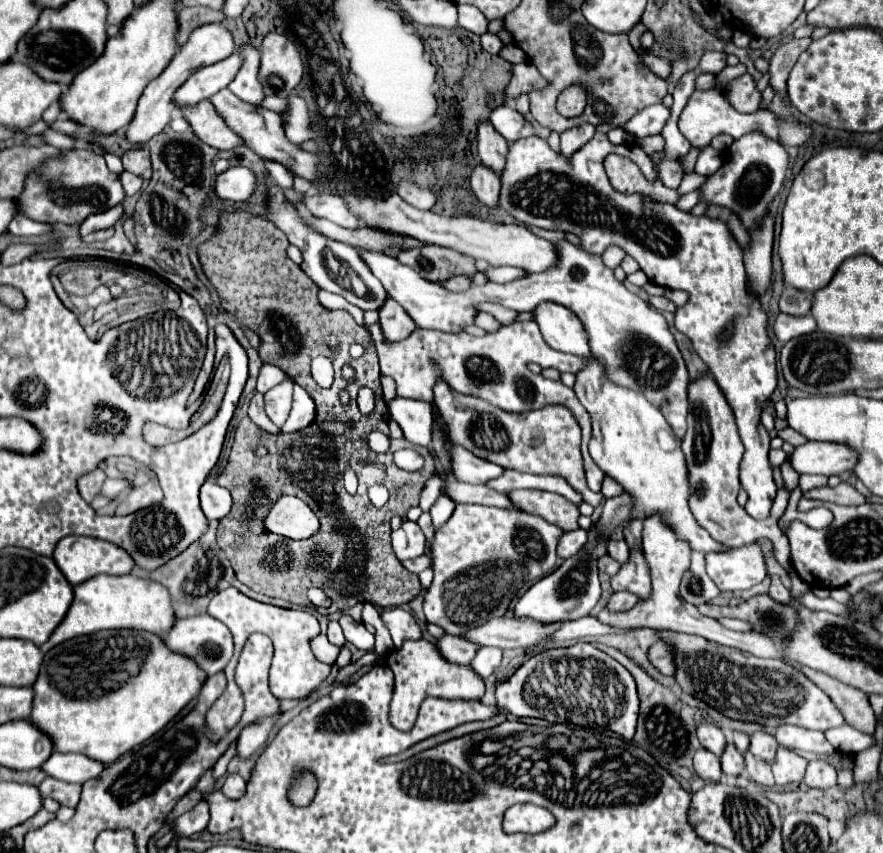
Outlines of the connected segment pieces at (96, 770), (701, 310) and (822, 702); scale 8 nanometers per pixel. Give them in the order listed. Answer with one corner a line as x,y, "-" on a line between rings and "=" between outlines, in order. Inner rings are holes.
54,752
44,764
42,770
58,780
68,780
76,784
84,784
90,778
96,778
102,772
104,764
90,760
84,754
60,754
=
596,132
584,148
576,150
570,158
566,158
562,152
554,152
548,144
548,140
538,136
528,136
522,140
516,140
510,144
506,168
500,176
502,190
500,190
500,206
508,210
520,224
524,226
538,226
546,230
560,230
560,232
572,232
580,238
582,250
602,256
602,252
608,246
618,246
626,254
630,254
640,268
646,272
648,280
670,288
670,290
684,290
688,292
688,312
676,312
676,328
686,334
698,352
698,356
708,364
714,380
718,382
720,390
724,392
734,416
738,434
744,442
744,458
740,462
740,484
748,494
746,512
756,520
766,520
770,516
770,508
774,504
776,496
776,482
772,478
772,468
768,462
768,450
770,450
770,436
760,424
760,412
762,404
770,398
770,394
776,388
776,354
774,346
768,338
766,330
766,314
760,308
760,302
752,298
746,290
746,272
742,264
742,248
738,246
736,238
732,236
730,228
722,220
714,220
710,216
694,216
692,212
680,210
674,204
662,204
654,202
650,198
644,198
640,194
620,194
612,188
606,172
604,172
604,158
608,154
622,154
634,160
640,167
645,178
651,182
656,179
656,172
651,158
638,146
630,144
612,144
604,132
-
728,328
732,336
728,342
720,342
718,334
=
660,630
660,638
676,644
676,680
680,686
730,718
758,722
768,728
796,724
810,730
828,730
846,724
844,714
832,704
830,696
782,660
758,658
692,634

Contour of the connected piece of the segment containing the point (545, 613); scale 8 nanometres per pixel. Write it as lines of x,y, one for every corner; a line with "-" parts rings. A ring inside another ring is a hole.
622,492
620,496
608,498
602,508
600,520
594,524
592,530
588,530
588,542
582,546
582,550
568,560
562,562
560,568
556,568
552,574
538,580
514,606
516,616
530,616
540,622
558,622
558,620
578,620
582,616
588,616
590,610
596,606
600,598
600,582
598,582
598,558
602,558
610,540
610,534
620,526
628,524
634,516
634,496
628,492

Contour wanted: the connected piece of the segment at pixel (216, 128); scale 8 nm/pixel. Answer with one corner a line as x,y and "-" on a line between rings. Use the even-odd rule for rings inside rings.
202,100
196,106
184,108
182,116
188,118
194,134
200,136
200,140
204,140
212,148
232,150
244,144
244,140
236,136
236,132
226,124
226,120
216,112
210,100

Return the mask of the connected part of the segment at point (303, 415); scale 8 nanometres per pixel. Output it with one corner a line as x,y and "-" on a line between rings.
294,386
294,404
292,404
292,412
286,420
286,424
282,426
282,432
298,432
304,430
306,426
310,426
316,418
316,406
312,402
312,398
308,396
308,392
302,386

